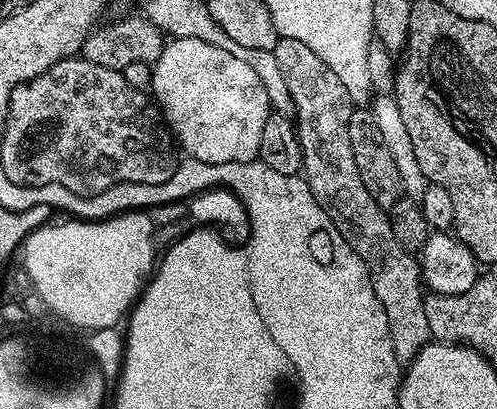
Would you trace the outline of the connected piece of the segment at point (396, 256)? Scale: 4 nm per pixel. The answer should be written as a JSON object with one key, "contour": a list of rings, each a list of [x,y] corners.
{"contour":[[[279,38],[273,52],[277,64],[280,65],[280,73],[284,75],[284,82],[288,85],[288,93],[294,102],[292,115],[296,120],[306,184],[312,189],[318,204],[333,221],[334,230],[342,234],[344,241],[348,241],[350,248],[364,261],[370,274],[372,289],[376,289],[376,297],[380,297],[380,305],[384,305],[384,313],[388,313],[396,361],[399,365],[409,365],[418,356],[420,349],[432,339],[428,329],[428,313],[424,313],[424,284],[420,263],[411,252],[404,250],[400,241],[396,241],[396,236],[392,234],[389,214],[383,207],[376,205],[376,201],[372,201],[372,193],[368,193],[368,189],[364,189],[364,181],[360,181],[360,169],[356,169],[348,137],[350,114],[356,110],[355,104],[351,103],[348,89],[344,89],[340,77],[336,77],[336,73],[332,73],[332,69],[328,69],[328,65],[324,65],[324,61],[320,61],[320,57],[316,57],[316,53],[312,53],[312,49],[304,45],[304,41]]]}

